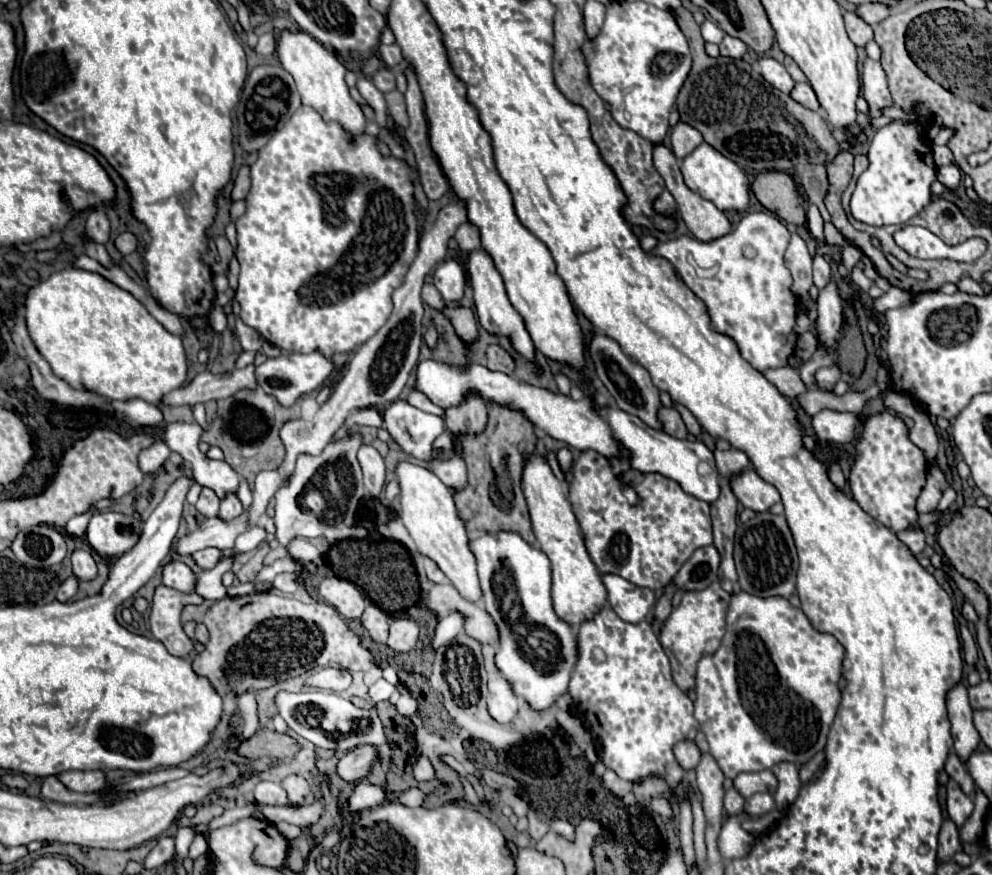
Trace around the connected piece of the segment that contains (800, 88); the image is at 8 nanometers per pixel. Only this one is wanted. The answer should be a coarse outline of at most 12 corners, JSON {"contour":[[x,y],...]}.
{"contour":[[795,83],[791,97],[807,109],[819,109],[809,83]]}

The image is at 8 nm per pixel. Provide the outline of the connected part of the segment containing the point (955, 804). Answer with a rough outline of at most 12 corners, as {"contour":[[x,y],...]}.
{"contour":[[949,779],[947,813],[961,827],[973,801]]}

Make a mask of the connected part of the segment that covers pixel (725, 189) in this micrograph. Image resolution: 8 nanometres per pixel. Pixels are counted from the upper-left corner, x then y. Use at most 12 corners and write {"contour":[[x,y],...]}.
{"contour":[[701,143],[681,161],[685,185],[721,211],[749,207],[743,169]]}

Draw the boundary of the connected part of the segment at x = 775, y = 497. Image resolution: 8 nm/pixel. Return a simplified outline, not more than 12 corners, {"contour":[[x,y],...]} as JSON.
{"contour":[[753,467],[733,477],[743,507],[767,511],[781,499]]}

